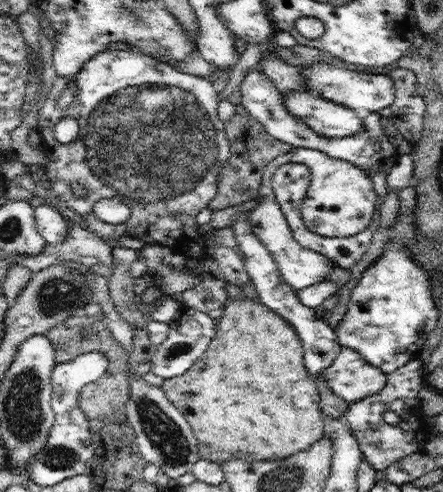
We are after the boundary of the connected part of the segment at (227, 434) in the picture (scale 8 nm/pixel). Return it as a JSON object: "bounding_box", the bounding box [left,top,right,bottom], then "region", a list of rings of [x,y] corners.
{"bounding_box":[161,297,324,464],"region":[[[248,297],[230,298],[224,313],[217,319],[215,335],[204,355],[182,375],[164,379],[161,388],[176,409],[183,414],[196,436],[200,459],[222,464],[228,459],[250,458],[274,461],[290,457],[324,435],[320,395],[310,379],[302,359],[302,343],[284,317],[262,302]]]}

